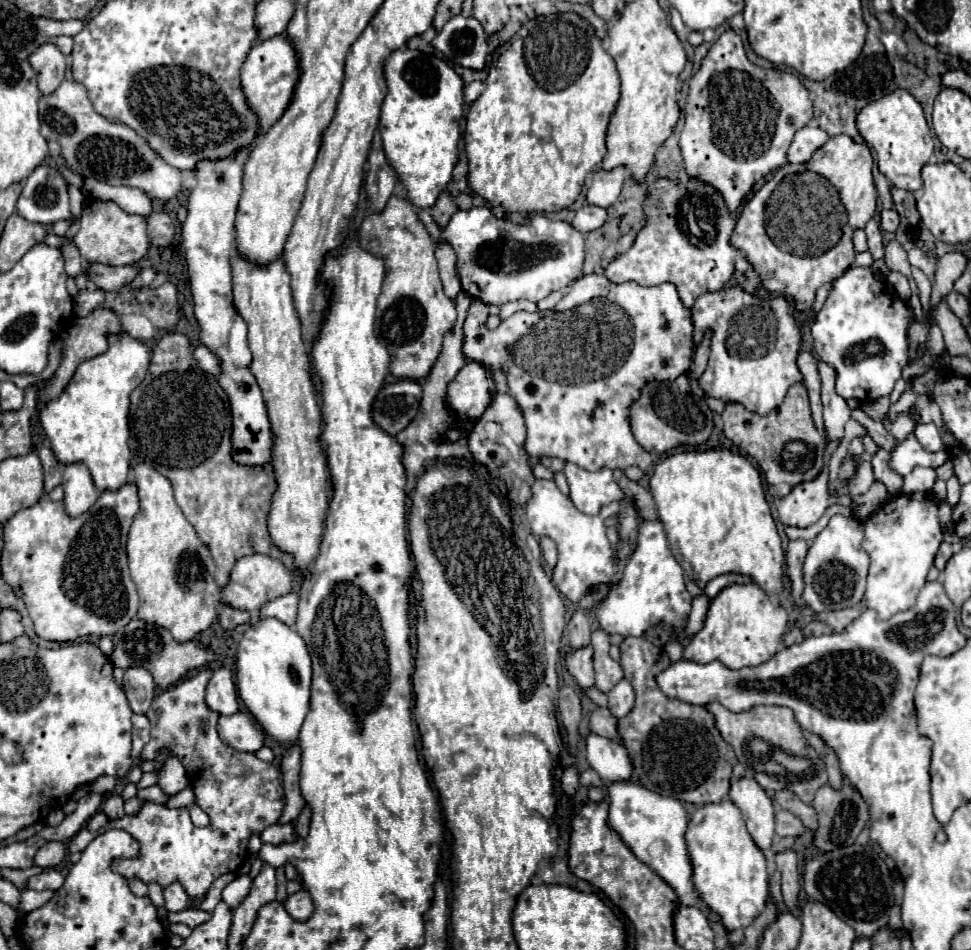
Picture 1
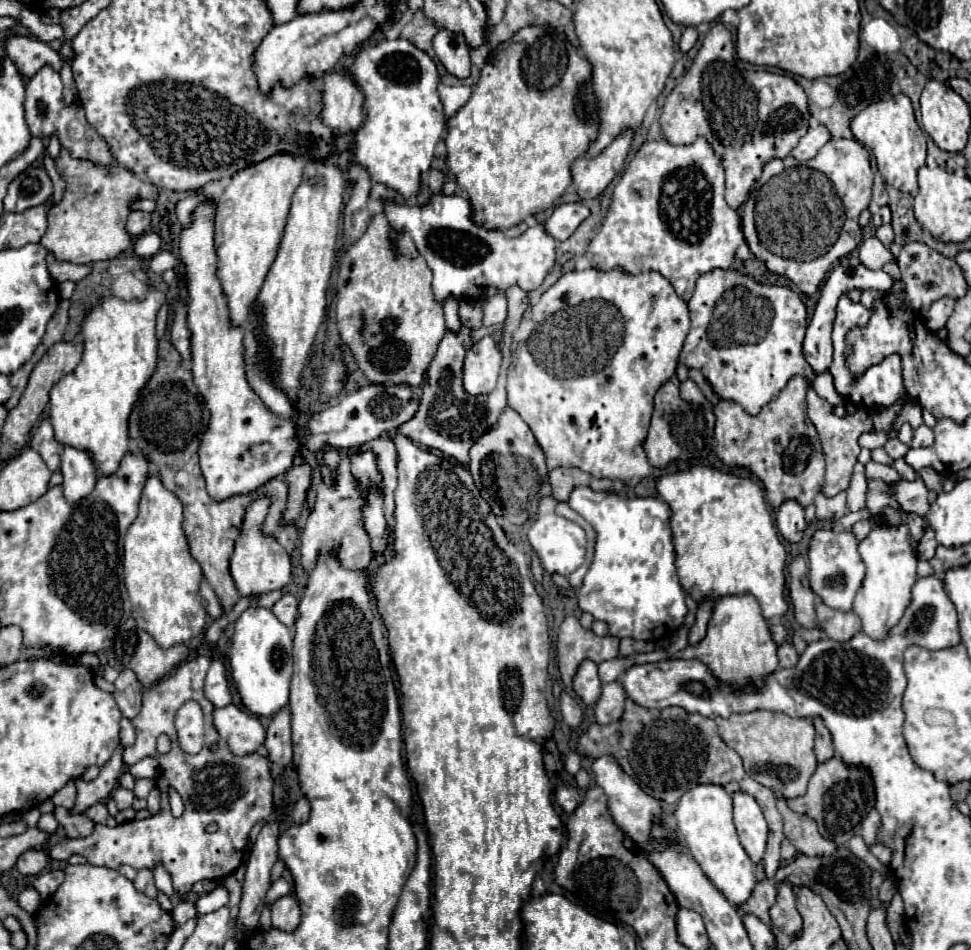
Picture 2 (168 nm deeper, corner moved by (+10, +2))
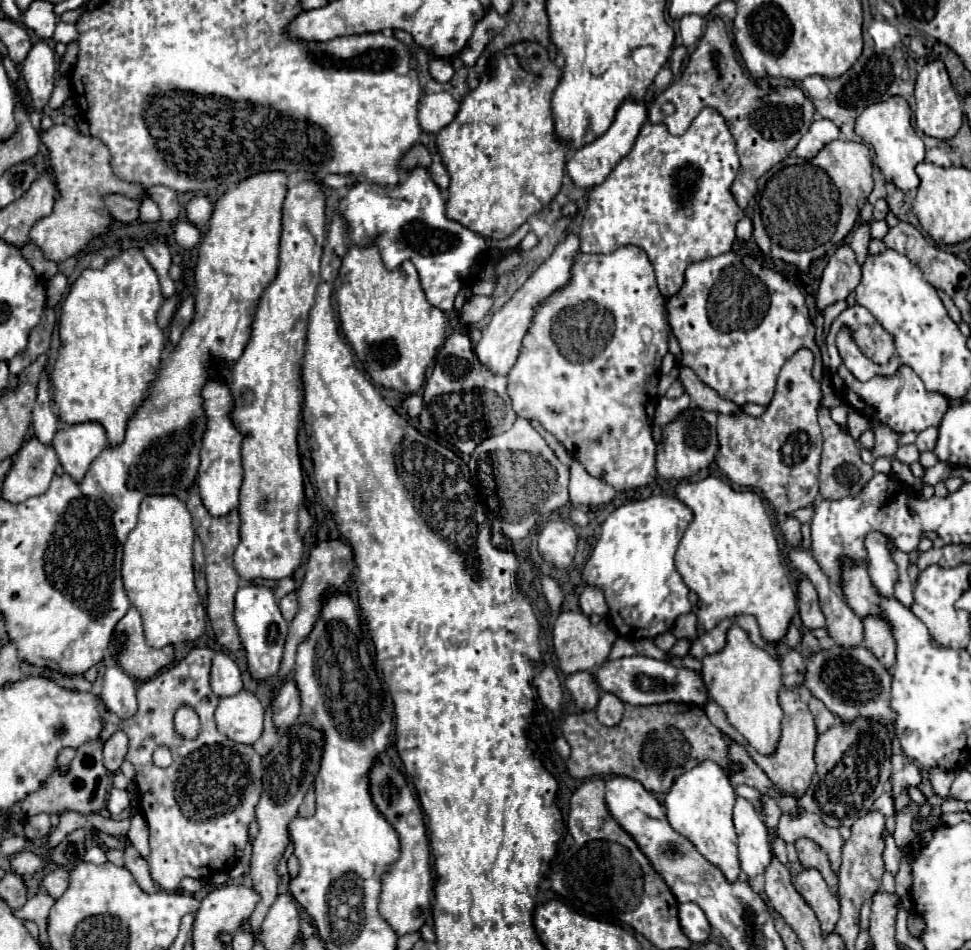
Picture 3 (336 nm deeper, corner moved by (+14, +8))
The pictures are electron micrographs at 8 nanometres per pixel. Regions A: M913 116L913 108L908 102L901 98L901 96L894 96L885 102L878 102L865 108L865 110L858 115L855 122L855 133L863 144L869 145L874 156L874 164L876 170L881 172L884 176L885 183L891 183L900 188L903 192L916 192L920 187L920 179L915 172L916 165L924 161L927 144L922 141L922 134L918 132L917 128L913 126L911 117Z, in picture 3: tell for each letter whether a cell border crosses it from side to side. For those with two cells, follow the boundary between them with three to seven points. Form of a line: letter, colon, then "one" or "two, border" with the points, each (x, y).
A: one

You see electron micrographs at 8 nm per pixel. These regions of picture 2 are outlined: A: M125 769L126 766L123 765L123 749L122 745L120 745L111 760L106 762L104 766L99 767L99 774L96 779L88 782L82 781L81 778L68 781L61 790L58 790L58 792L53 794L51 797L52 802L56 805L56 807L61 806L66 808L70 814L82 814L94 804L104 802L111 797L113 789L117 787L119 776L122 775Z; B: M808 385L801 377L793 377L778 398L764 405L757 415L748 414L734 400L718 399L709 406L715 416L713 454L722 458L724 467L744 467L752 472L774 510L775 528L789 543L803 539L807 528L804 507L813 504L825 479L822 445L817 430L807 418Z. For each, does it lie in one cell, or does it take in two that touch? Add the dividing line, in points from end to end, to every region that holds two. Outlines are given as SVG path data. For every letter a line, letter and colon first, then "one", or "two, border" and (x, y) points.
A: two, border (75, 780), (75, 800), (73, 806), (68, 810)
B: two, border (803, 507), (795, 499), (789, 498), (785, 499), (774, 510)

